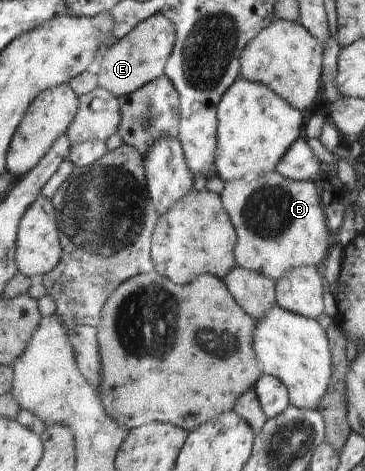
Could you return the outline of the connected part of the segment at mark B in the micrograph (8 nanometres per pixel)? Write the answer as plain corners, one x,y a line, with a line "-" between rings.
274,172
262,175
255,180
252,178
234,179
234,181
226,183
221,197
238,231
236,258
240,267
268,275
276,282
282,281
282,277
286,277
290,273
290,269
298,269
302,266
323,269
324,261
333,246
333,232
330,229
330,219
321,199
321,189
316,187
315,183
294,181
279,172

